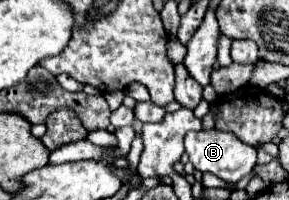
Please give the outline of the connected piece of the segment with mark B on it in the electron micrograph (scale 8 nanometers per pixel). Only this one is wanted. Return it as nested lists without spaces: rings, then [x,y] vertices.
[[[218,129],[190,131],[184,137],[184,149],[186,149],[194,169],[198,169],[202,173],[214,173],[216,177],[220,177],[228,183],[238,183],[242,177],[250,175],[256,165],[256,149],[242,143],[238,137],[234,137],[234,133],[228,133],[228,131],[218,131]]]

